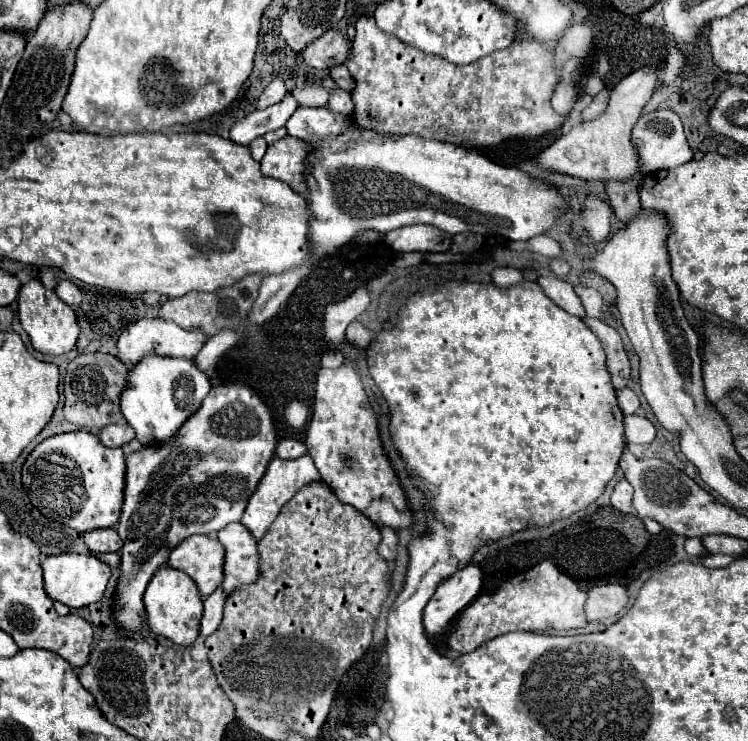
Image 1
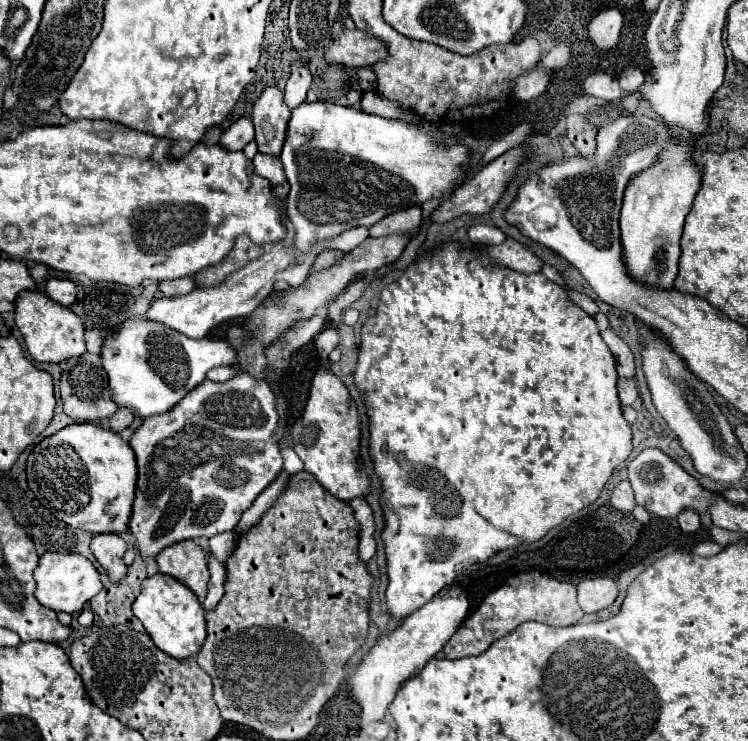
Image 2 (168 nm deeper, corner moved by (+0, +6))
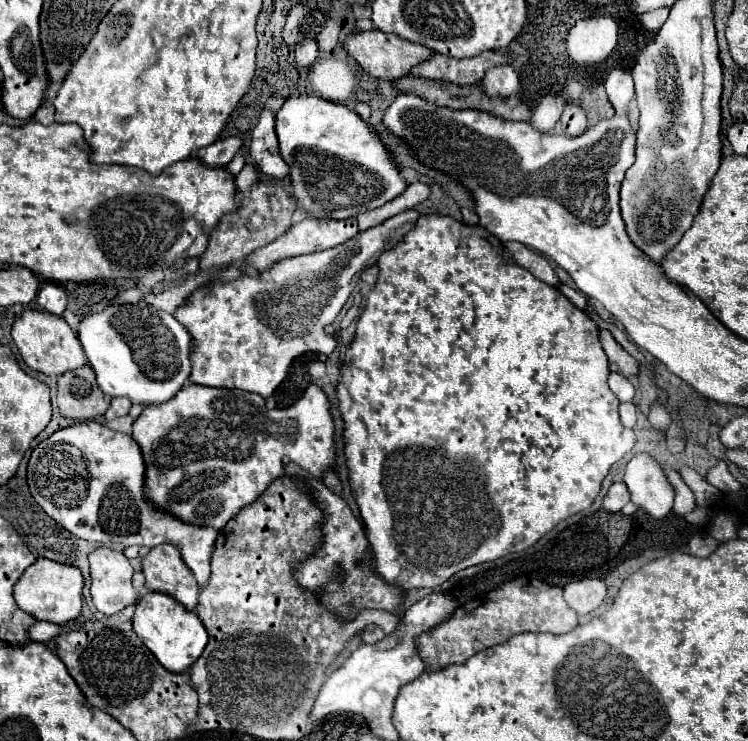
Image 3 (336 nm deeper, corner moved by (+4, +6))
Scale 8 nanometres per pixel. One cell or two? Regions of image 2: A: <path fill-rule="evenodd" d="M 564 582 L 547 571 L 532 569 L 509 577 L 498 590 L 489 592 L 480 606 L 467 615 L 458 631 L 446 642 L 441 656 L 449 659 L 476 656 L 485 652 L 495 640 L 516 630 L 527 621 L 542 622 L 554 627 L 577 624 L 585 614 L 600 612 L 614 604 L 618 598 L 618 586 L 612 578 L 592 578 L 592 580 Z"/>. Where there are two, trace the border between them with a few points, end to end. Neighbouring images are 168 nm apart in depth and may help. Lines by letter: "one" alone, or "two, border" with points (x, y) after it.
A: two, border (575, 584), (577, 604), (585, 613)

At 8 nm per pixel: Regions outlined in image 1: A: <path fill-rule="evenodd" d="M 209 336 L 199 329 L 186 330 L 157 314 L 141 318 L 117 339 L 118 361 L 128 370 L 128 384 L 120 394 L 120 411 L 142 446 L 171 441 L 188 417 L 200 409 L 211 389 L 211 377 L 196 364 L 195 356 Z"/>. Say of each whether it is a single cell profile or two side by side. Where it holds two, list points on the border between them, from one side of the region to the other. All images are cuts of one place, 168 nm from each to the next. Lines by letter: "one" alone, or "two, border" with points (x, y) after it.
A: two, border (194, 358), (167, 356), (150, 352), (129, 367)

